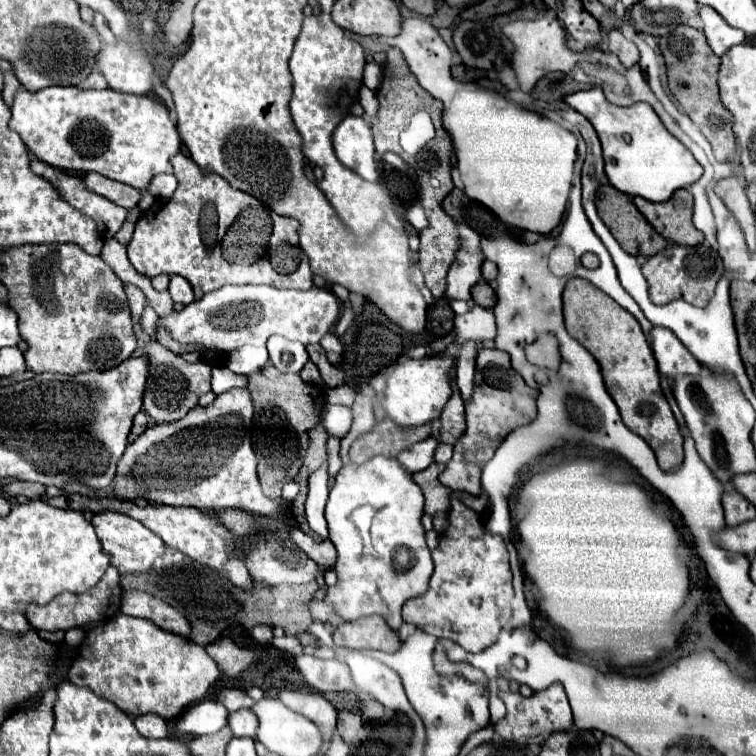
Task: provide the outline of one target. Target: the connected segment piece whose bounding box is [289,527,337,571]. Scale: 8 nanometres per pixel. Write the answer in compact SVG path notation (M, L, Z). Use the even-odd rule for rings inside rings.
M291 527L291 539L295 545L299 545L319 567L323 567L325 571L331 569L337 561L337 551L335 551L335 545L325 539L323 543L315 543L309 535L305 535L299 527Z

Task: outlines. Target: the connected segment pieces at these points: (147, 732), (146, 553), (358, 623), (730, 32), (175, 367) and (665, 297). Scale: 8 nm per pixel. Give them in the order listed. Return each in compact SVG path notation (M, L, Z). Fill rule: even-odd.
M141 715L141 717L135 717L133 723L143 737L149 737L149 739L167 737L167 725L157 715Z
M101 511L95 513L91 519L95 533L103 545L103 551L111 555L111 565L121 573L137 573L137 571L149 571L155 563L157 557L163 555L165 551L165 543L159 539L159 535L155 535L151 529L147 529L145 525L141 525L139 521L117 513L117 511Z
M369 615L341 623L333 631L333 639L337 647L347 649L379 649L395 653L401 647L397 631L393 631L379 615Z
M705 7L701 9L701 19L703 19L703 35L709 43L709 47L713 49L715 55L723 55L729 47L743 43L745 41L745 33L737 31L733 27L729 27L715 11L713 7Z
M151 341L147 345L147 355L151 359L151 369L149 383L143 395L143 409L157 423L169 423L185 417L197 405L199 397L211 391L211 367L205 361L187 363L173 351L159 345L157 341Z
M669 245L659 255L649 257L641 269L649 283L649 297L655 305L665 305L669 301L683 299L691 305L705 307L711 301L715 293L715 285L723 275L721 257L705 245L695 245L695 247Z

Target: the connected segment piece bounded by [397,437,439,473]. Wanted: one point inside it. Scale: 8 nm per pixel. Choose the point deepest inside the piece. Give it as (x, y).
(420, 456)

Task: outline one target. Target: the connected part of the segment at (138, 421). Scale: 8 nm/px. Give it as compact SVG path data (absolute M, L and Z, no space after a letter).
M139 411L133 419L133 429L131 429L131 435L129 435L129 443L133 443L145 429L147 429L147 415L143 411Z

